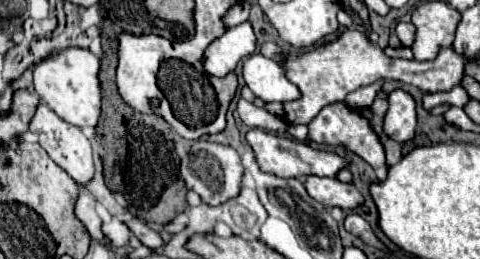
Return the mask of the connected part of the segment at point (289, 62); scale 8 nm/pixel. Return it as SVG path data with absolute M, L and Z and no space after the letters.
M346 29L334 41L324 43L314 49L306 49L304 53L282 53L280 67L284 69L290 83L294 83L302 97L298 101L284 103L284 121L288 125L308 125L318 111L328 105L342 101L348 93L366 87L378 79L396 79L408 85L422 89L424 93L448 91L456 87L464 75L464 57L454 53L450 47L442 49L434 61L416 61L416 59L392 59L388 57L376 43L368 39L364 29Z

